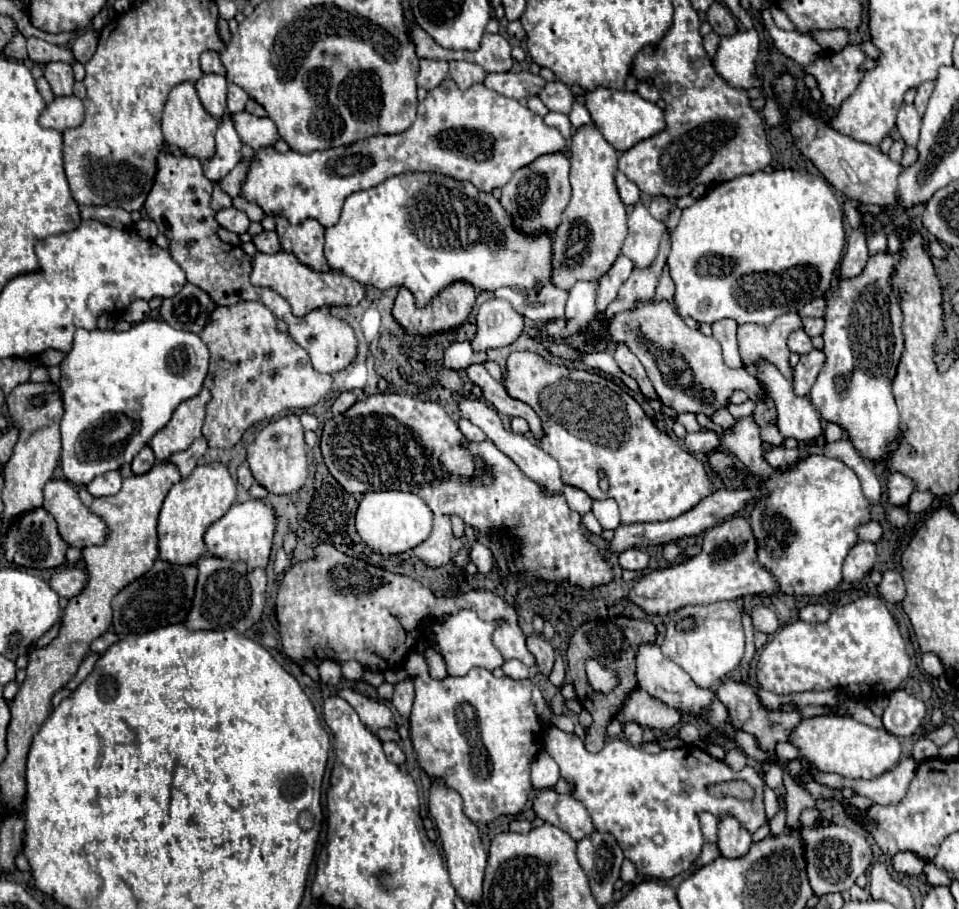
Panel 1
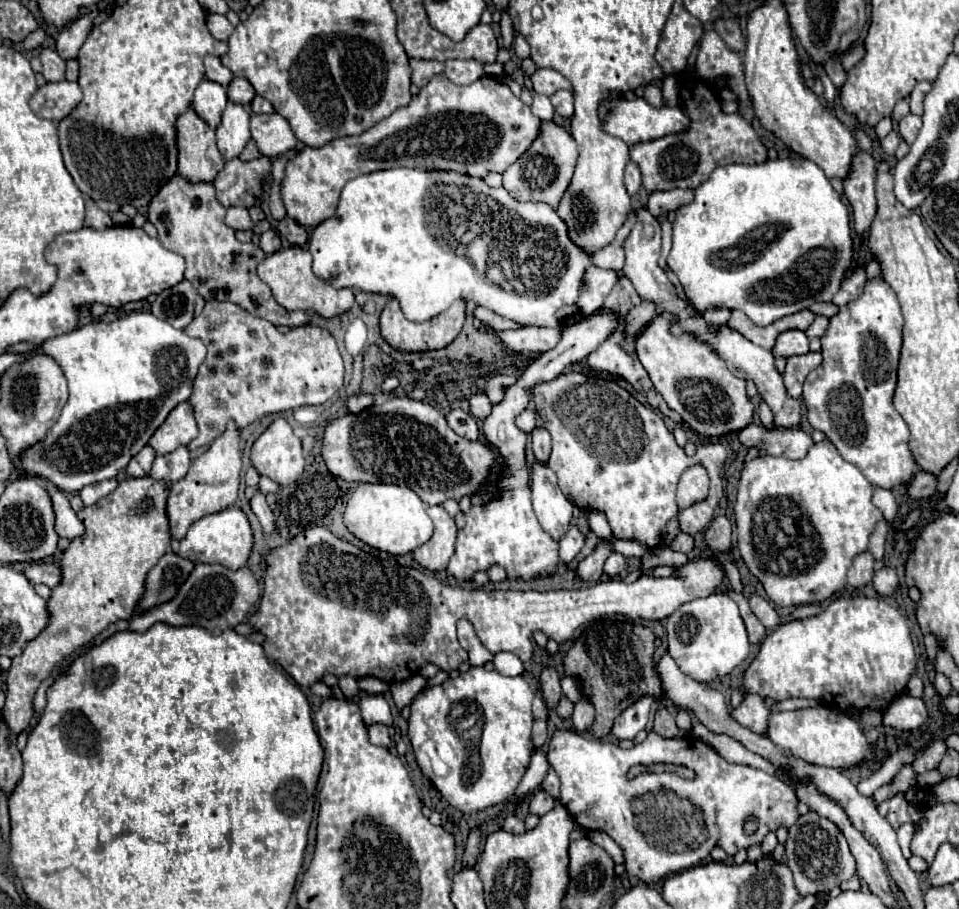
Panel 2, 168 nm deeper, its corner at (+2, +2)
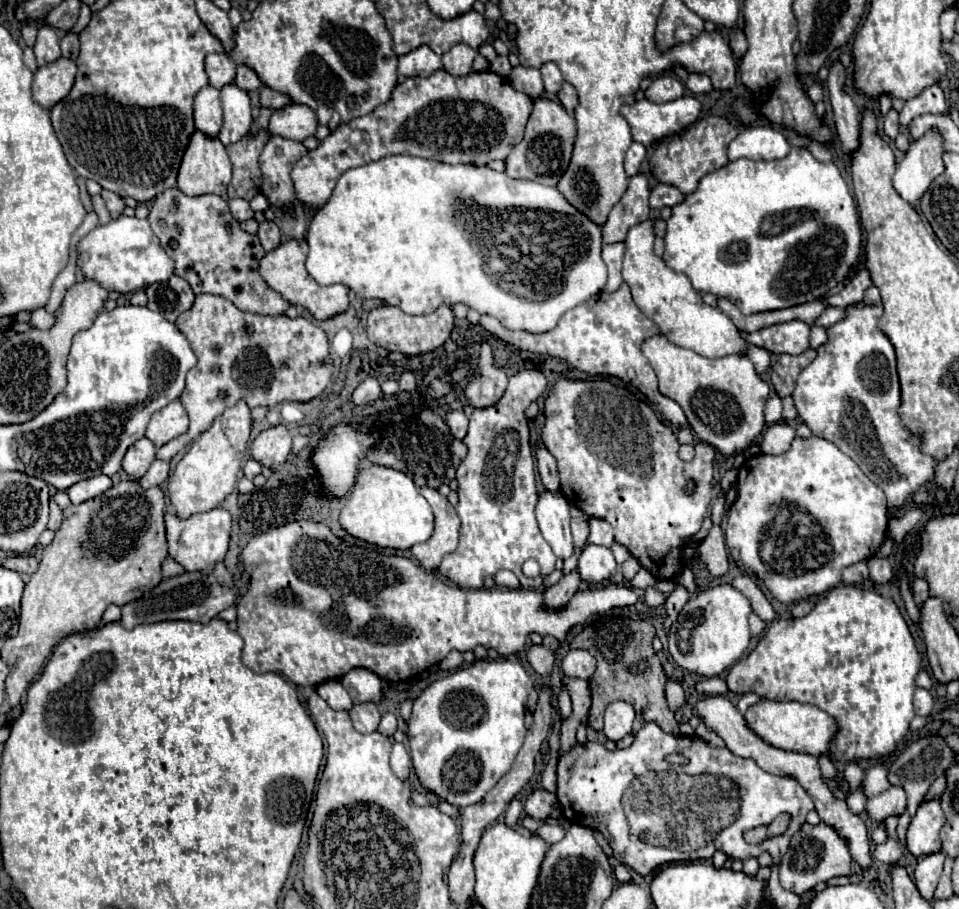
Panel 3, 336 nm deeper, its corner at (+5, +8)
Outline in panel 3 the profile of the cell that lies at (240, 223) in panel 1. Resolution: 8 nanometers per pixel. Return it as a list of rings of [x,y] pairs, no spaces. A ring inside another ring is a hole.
[[[234,198],[230,200],[230,214],[236,218],[236,220],[250,220],[254,218],[254,212],[250,208],[250,204],[246,200],[240,200],[240,198]]]

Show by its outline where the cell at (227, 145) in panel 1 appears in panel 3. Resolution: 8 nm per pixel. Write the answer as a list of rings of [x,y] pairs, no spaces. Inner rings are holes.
[[[228,84],[220,90],[222,110],[224,110],[224,124],[218,134],[220,142],[224,146],[242,140],[248,134],[250,122],[252,122],[252,108],[250,98],[244,90],[240,90],[236,84]]]

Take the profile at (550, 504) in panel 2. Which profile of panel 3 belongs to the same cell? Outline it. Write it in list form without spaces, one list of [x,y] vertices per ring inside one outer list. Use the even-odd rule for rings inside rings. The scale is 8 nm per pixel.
[[[544,490],[538,496],[536,520],[542,536],[552,546],[558,558],[568,558],[572,554],[574,542],[570,532],[570,504],[562,492]]]

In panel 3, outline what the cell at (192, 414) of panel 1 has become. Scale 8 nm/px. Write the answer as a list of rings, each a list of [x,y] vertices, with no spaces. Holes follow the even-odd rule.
[[[172,400],[176,404],[168,404],[160,412],[156,412],[146,428],[146,438],[156,446],[168,444],[172,438],[184,434],[188,430],[188,414],[180,400]]]

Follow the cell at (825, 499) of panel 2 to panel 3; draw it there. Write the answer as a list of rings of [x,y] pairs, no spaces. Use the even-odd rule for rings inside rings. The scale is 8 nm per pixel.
[[[820,436],[796,438],[790,450],[780,456],[752,456],[744,464],[744,482],[740,468],[736,488],[738,498],[728,510],[728,524],[724,530],[726,546],[730,548],[738,568],[744,574],[746,570],[752,570],[754,576],[766,584],[772,596],[784,604],[818,596],[838,586],[842,570],[856,560],[874,556],[888,532],[888,504],[884,492],[872,484],[850,456]]]

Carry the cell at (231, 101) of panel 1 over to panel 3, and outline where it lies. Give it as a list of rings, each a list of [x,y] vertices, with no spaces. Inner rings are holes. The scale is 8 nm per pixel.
[[[238,66],[234,84],[236,84],[240,90],[246,90],[246,92],[250,92],[250,90],[258,90],[258,88],[262,86],[260,78],[256,76],[256,72],[254,72],[252,68],[248,68],[248,66]]]

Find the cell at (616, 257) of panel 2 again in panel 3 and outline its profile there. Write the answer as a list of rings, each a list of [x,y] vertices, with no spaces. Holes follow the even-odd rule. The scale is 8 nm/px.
[[[642,174],[630,178],[628,190],[622,200],[612,208],[608,222],[602,226],[602,244],[624,242],[626,232],[638,224],[648,220],[648,180]]]

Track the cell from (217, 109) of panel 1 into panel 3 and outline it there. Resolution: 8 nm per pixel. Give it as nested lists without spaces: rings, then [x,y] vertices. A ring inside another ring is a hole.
[[[204,86],[194,98],[194,124],[208,136],[216,136],[222,124],[220,90],[214,86]]]

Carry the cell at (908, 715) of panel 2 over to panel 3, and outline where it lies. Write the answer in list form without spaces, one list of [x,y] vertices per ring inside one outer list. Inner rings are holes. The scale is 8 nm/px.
[[[916,688],[916,692],[914,692],[914,710],[916,710],[916,714],[918,716],[930,716],[932,706],[934,706],[934,700],[932,700],[930,692],[924,690],[924,688]]]

